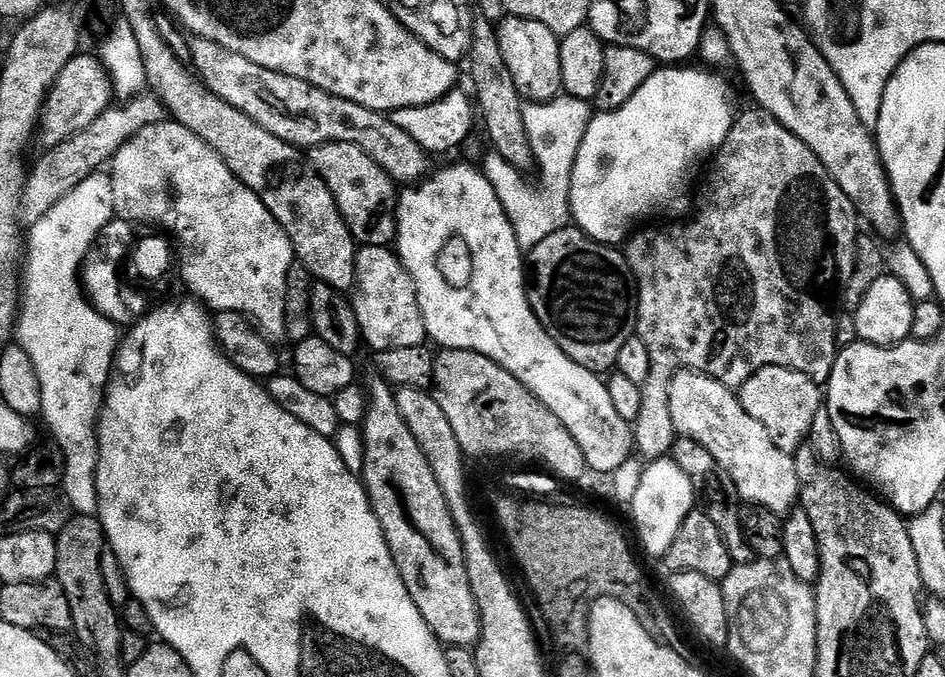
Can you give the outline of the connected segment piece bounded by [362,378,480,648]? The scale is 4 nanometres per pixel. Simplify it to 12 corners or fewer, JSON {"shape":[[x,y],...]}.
{"shape":[[388,381],[362,425],[363,486],[441,645],[480,638],[459,536]]}

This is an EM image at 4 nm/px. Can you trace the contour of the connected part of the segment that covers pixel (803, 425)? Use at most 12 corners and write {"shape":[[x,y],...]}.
{"shape":[[766,366],[738,390],[783,452],[811,437],[826,396],[793,368]]}

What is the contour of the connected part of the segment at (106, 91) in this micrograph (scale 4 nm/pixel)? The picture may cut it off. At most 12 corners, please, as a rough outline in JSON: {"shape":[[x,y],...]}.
{"shape":[[95,55],[76,57],[52,84],[39,127],[68,140],[113,103]]}

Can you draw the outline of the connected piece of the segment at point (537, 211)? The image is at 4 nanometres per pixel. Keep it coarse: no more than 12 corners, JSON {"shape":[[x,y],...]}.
{"shape":[[525,103],[544,189],[499,189],[521,249],[569,227],[572,171],[594,108]]}

